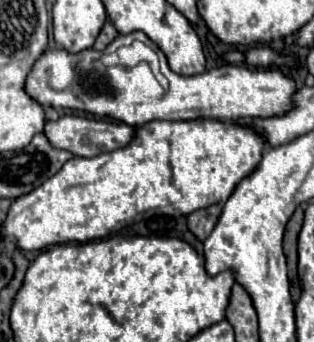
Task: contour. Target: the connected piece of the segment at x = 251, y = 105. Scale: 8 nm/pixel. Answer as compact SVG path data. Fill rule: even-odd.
M132 32L126 36L118 36L104 52L98 50L82 50L78 54L68 54L66 50L46 50L38 56L34 62L30 74L26 76L26 94L36 100L42 106L52 106L52 108L72 108L72 110L82 110L94 116L108 116L112 120L124 122L128 126L142 126L152 120L194 120L194 118L218 118L218 120L252 120L252 118L272 118L272 116L282 116L294 108L294 94L298 92L298 86L294 78L280 70L280 68L262 68L262 70L250 70L248 66L234 66L226 64L220 68L212 68L208 72L196 74L196 76L180 76L174 74L168 68L166 56L160 52L160 48L144 34L144 32ZM134 40L144 42L150 46L154 52L160 56L160 72L168 78L168 92L162 92L162 86L156 82L152 76L148 64L140 64L132 70L122 70L122 68L104 68L102 56L116 52L122 44L132 44Z

